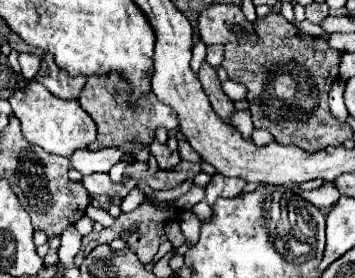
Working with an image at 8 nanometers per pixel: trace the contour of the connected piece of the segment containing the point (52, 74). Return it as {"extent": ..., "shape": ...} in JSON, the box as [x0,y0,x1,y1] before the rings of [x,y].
{"extent":[34,54,86,100],"shape":[[[46,54],[46,58],[40,64],[38,74],[34,76],[36,82],[44,84],[54,96],[58,98],[68,98],[68,100],[76,100],[86,84],[84,76],[68,76],[68,72],[64,72],[62,68],[56,66],[56,62],[52,60],[50,54]]]}

